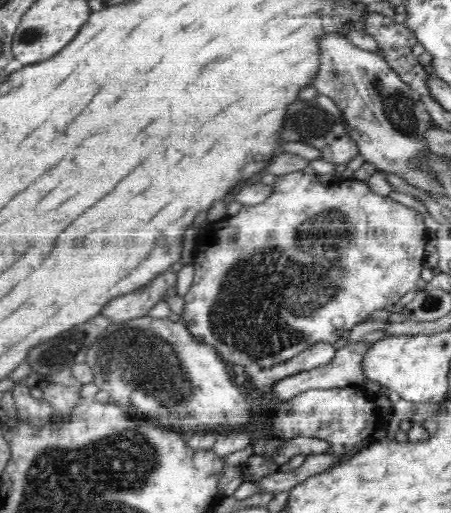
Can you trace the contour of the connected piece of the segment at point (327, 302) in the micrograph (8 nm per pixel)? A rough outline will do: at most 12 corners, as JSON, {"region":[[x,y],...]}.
{"region":[[276,176],[206,225],[180,316],[251,370],[419,277],[414,208]]}

